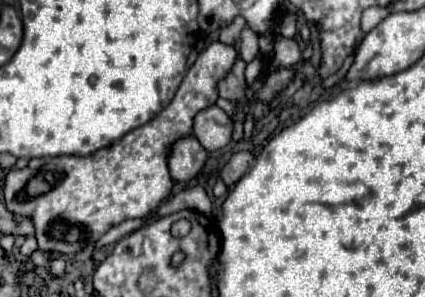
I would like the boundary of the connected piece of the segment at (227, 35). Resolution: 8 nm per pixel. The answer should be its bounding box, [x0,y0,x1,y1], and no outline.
[219,16,247,46]

